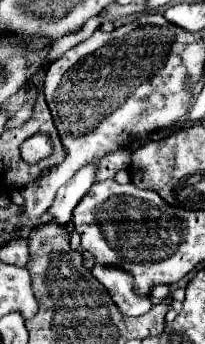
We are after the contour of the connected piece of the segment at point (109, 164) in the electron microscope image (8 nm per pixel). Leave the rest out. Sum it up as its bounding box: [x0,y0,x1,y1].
[96,149,132,181]

